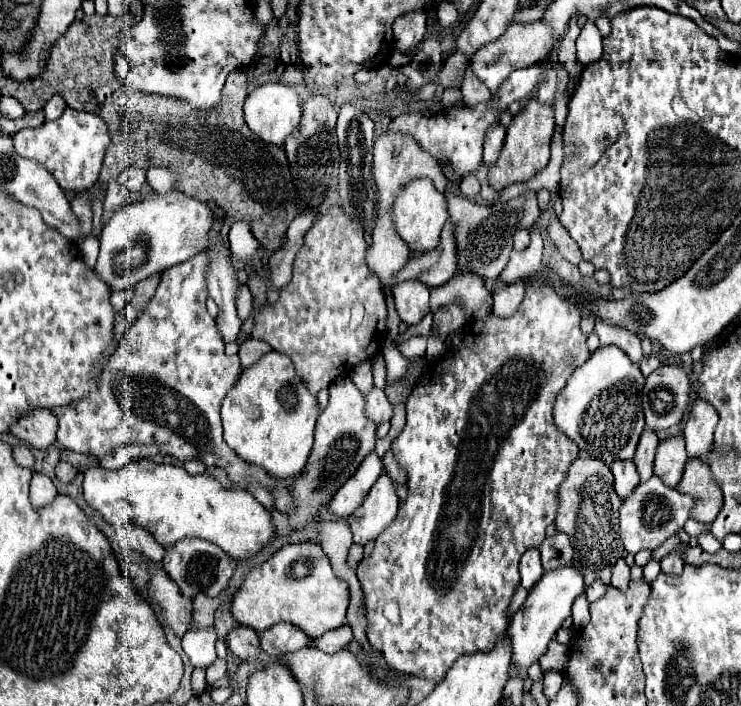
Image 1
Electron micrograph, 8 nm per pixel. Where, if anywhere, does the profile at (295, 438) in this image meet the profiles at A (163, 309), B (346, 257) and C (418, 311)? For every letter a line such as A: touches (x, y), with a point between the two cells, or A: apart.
A: touches (234, 450)
B: touches (295, 370)
C: apart

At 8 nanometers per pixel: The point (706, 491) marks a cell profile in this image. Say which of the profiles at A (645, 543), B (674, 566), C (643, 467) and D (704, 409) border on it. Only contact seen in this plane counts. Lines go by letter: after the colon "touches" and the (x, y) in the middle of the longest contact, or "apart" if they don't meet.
A: touches (690, 495)
B: apart
C: apart
D: touches (696, 457)

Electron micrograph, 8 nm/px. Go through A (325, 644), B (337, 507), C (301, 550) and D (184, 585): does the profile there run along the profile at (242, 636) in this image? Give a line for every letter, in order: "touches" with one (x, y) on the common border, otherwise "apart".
A: apart
B: apart
C: touches (248, 627)
D: apart

